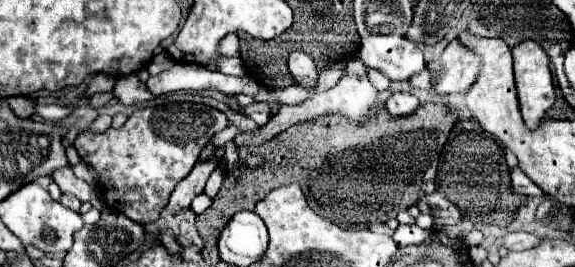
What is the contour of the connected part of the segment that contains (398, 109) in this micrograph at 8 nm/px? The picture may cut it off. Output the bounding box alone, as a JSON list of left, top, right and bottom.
[386,91,418,115]

